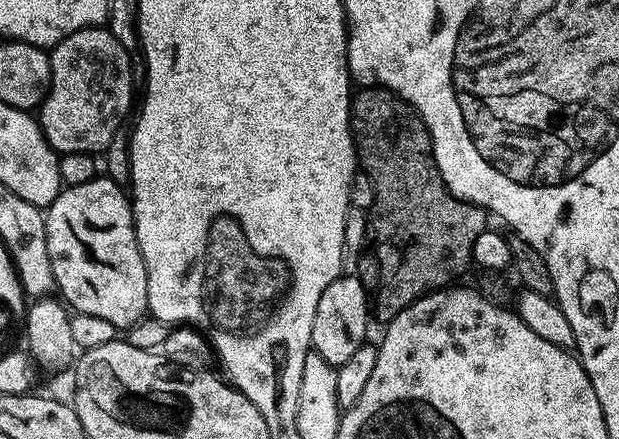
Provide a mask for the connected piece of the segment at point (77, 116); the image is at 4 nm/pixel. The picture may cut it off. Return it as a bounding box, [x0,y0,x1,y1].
[39,26,135,156]

